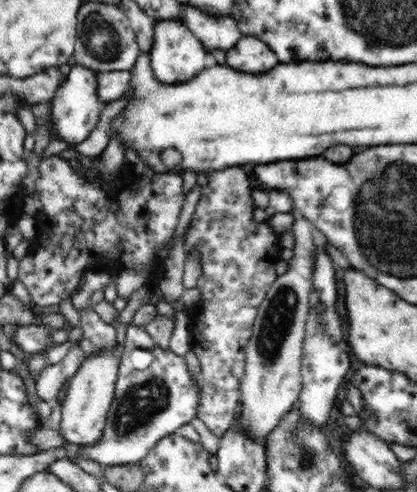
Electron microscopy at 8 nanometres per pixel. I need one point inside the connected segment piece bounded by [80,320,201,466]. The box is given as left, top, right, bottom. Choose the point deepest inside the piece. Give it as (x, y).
(150, 404)

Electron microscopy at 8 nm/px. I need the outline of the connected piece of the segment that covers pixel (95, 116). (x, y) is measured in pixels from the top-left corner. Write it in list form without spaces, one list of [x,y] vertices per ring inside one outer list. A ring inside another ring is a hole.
[[[75,64],[69,74],[64,76],[51,103],[51,128],[54,129],[54,133],[58,133],[58,140],[77,145],[86,140],[97,125],[103,103],[98,98],[96,74],[96,71],[88,67]]]

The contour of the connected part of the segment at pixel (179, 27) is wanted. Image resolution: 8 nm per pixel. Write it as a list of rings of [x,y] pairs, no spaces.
[[[168,19],[154,23],[154,42],[150,50],[151,69],[153,76],[166,84],[183,83],[206,68],[208,53],[200,40],[190,32],[190,29],[180,19]]]

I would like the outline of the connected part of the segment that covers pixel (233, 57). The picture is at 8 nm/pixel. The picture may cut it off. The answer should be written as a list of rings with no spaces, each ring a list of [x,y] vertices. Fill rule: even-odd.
[[[243,36],[227,51],[225,64],[245,73],[265,73],[278,64],[276,54],[262,40]]]

